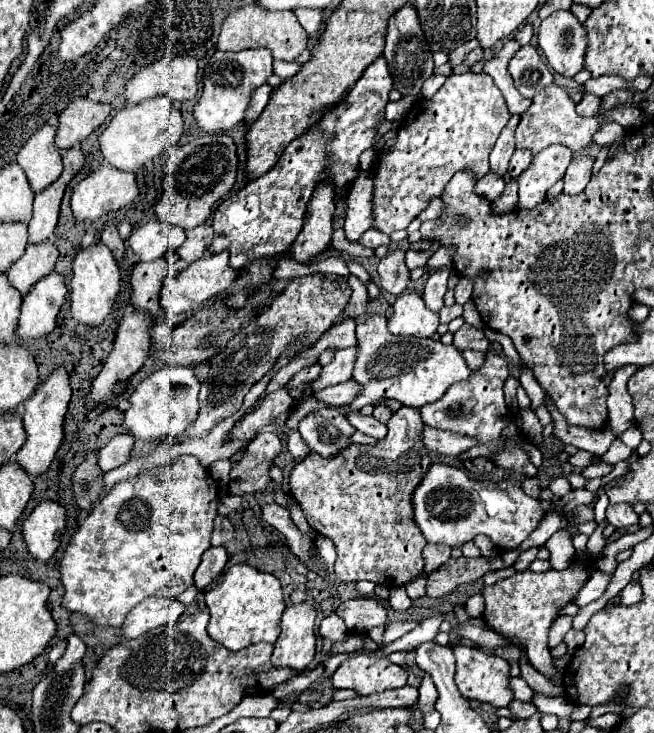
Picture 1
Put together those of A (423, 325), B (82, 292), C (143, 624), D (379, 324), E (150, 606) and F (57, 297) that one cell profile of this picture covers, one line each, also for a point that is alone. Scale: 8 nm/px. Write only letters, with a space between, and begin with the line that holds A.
A
B
C E
D
F

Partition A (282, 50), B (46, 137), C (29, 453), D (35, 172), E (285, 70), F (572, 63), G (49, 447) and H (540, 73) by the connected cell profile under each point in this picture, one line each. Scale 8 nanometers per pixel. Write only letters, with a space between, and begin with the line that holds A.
A
B D
C G
E
F
H

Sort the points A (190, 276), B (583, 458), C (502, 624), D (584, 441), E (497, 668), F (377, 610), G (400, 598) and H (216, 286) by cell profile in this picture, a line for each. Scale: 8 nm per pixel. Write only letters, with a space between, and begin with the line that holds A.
A H
B
C
D
E
F
G

